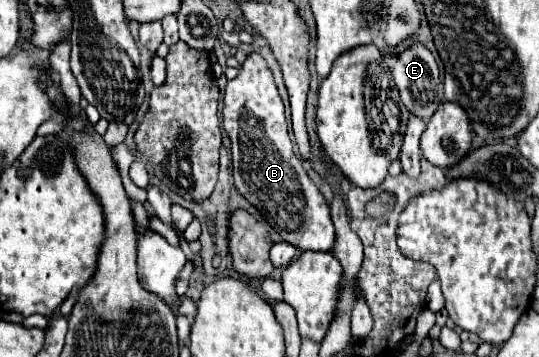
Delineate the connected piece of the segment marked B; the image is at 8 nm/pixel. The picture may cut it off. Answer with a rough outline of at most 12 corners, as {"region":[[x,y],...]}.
{"region":[[262,55],[224,91],[234,187],[290,245],[328,251],[330,207]]}

